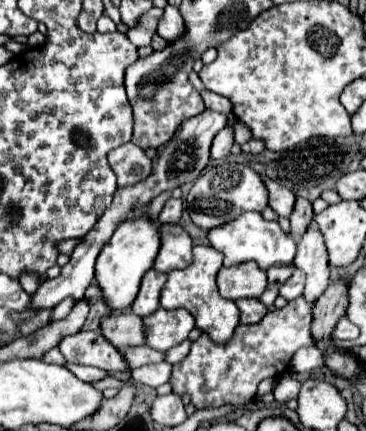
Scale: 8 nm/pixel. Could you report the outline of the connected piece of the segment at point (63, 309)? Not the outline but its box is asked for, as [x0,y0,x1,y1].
[52,299,76,321]

